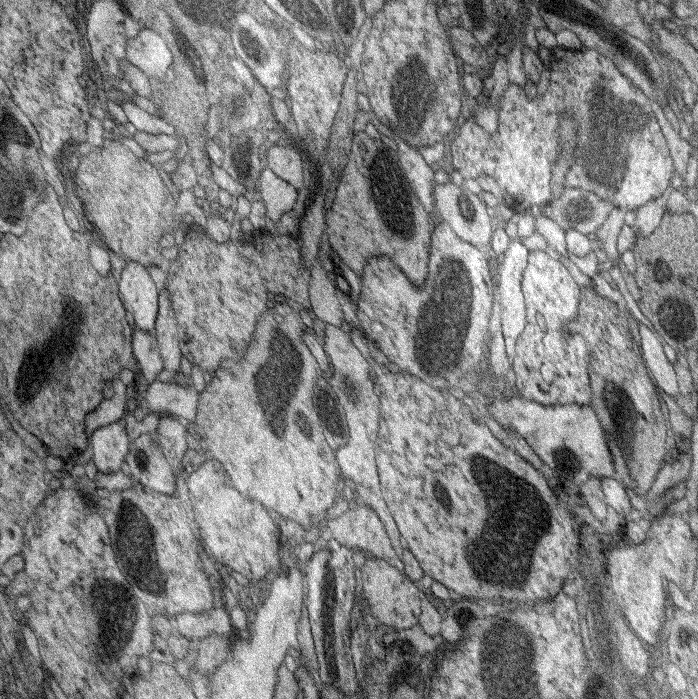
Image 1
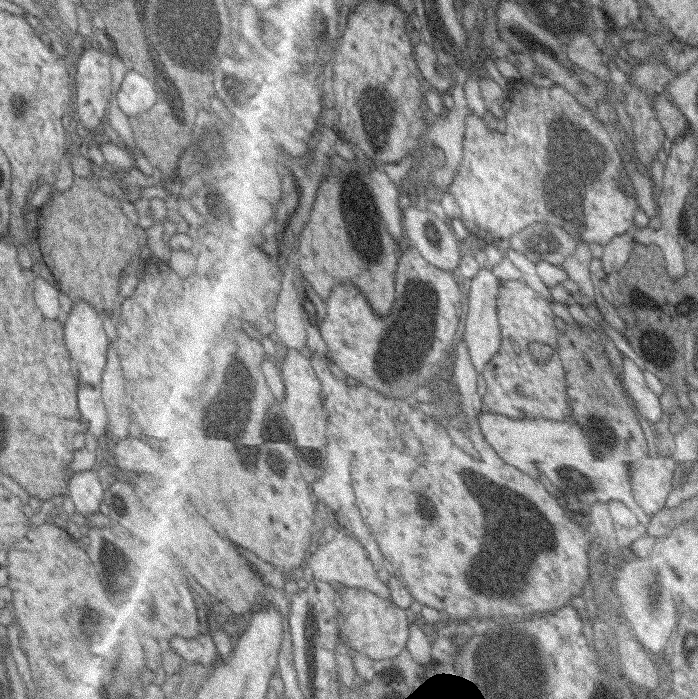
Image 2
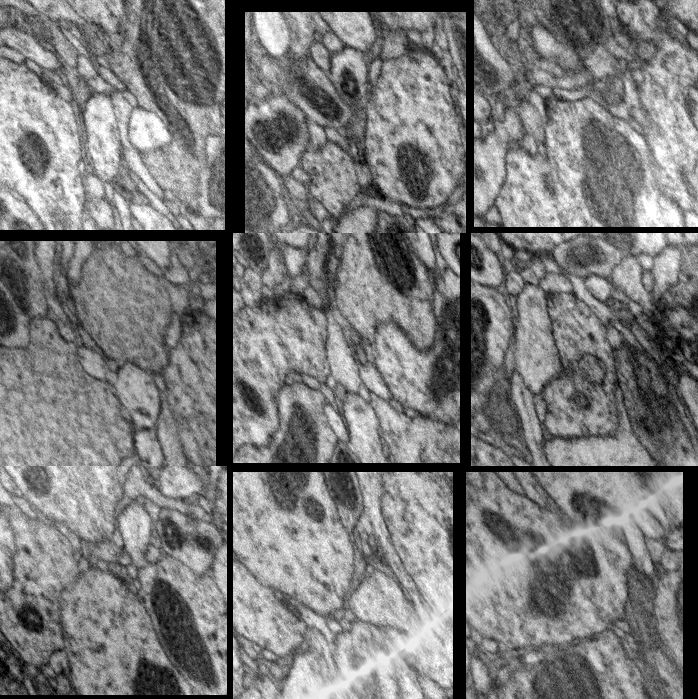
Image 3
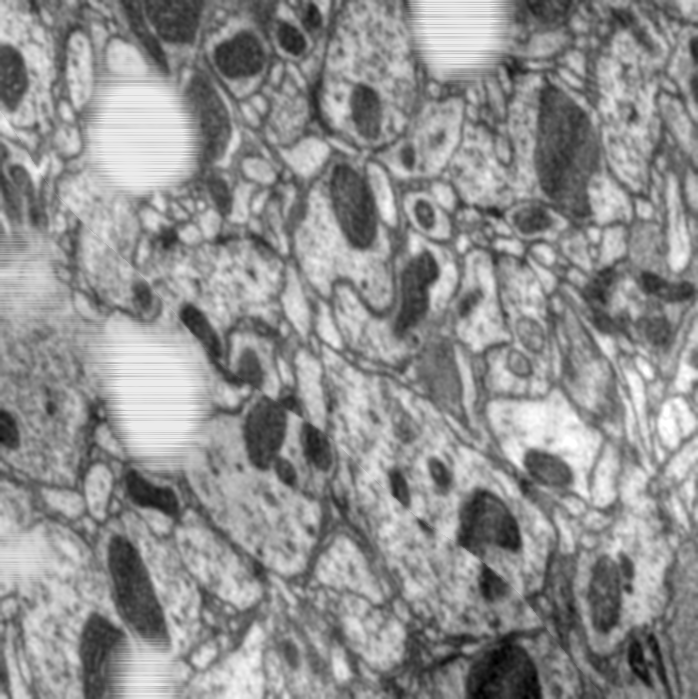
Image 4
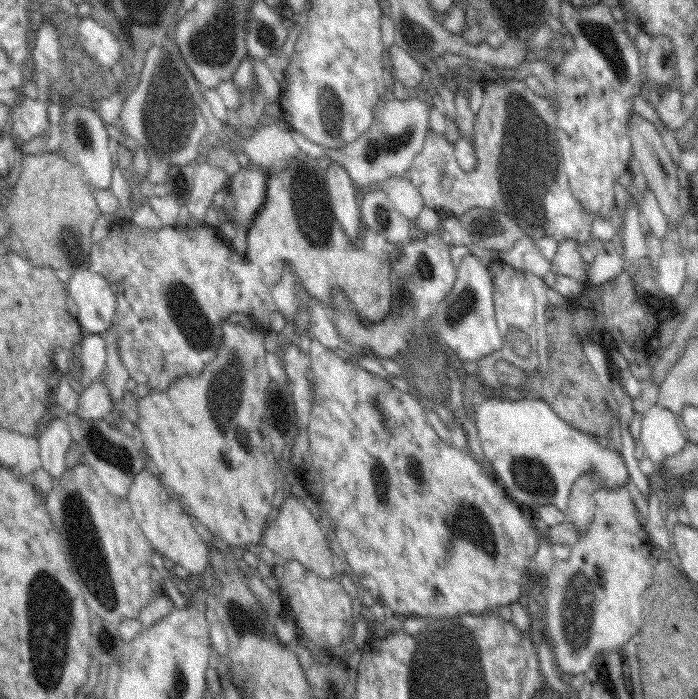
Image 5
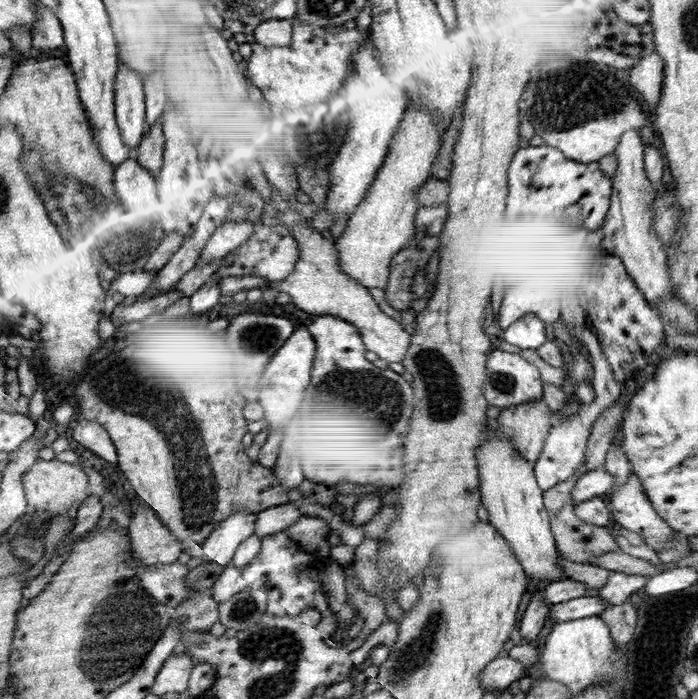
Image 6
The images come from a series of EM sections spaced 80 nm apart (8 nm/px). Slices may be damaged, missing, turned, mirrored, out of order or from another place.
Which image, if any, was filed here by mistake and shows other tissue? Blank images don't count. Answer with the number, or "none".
6

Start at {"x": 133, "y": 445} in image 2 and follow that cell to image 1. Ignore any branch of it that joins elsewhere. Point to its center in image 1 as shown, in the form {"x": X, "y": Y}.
{"x": 166, "y": 398}

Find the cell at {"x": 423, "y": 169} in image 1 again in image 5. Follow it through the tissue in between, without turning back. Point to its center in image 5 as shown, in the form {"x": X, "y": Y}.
{"x": 347, "y": 205}

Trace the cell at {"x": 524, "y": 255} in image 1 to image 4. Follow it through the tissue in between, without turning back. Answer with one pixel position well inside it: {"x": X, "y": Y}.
{"x": 478, "y": 322}

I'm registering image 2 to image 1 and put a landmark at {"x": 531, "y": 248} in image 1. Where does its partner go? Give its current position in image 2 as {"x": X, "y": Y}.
{"x": 506, "y": 279}

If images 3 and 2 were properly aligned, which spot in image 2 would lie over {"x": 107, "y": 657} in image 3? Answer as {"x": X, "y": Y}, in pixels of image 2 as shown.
{"x": 45, "y": 594}

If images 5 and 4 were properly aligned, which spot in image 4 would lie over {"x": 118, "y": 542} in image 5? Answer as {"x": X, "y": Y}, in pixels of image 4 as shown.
{"x": 163, "y": 580}

